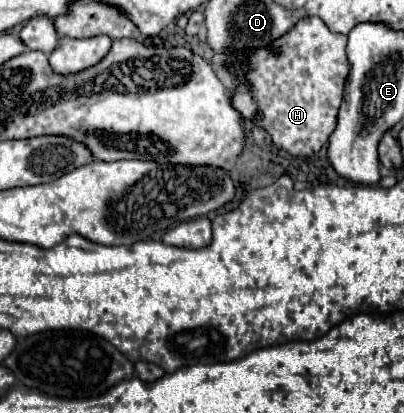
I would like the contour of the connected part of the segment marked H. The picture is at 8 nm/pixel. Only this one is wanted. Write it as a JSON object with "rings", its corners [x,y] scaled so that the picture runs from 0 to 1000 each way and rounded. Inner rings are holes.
{"rings":[[[757,39],[728,58],[703,87],[683,92],[668,111],[629,116],[619,121],[594,155],[564,160],[574,199],[579,199],[579,228],[574,228],[574,257],[609,286],[624,291],[639,310],[668,324],[673,344],[728,373],[728,378],[772,378],[782,373],[817,334],[817,324],[832,310],[832,281],[847,247],[851,223],[851,194],[861,189],[861,140],[856,140],[856,87],[827,82],[812,73],[812,63],[782,44]],[[634,276],[649,276],[649,286],[634,286]]]}

